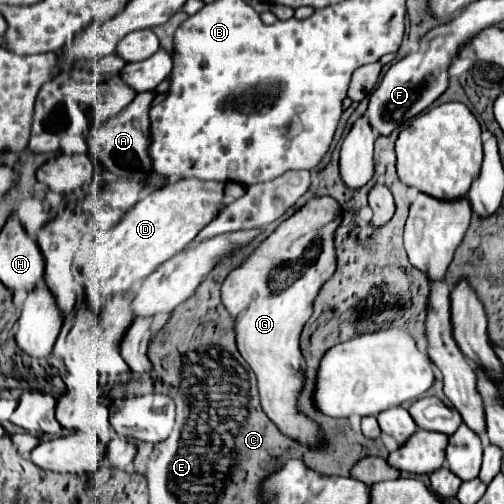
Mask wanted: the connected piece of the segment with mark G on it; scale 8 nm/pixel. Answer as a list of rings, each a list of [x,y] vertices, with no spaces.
[[[312,196],[290,218],[280,222],[222,284],[222,302],[234,318],[238,350],[258,378],[264,412],[282,434],[302,444],[314,444],[318,428],[296,412],[296,396],[304,382],[300,334],[312,316],[320,288],[336,270],[334,234],[342,216],[344,210],[332,196]]]

